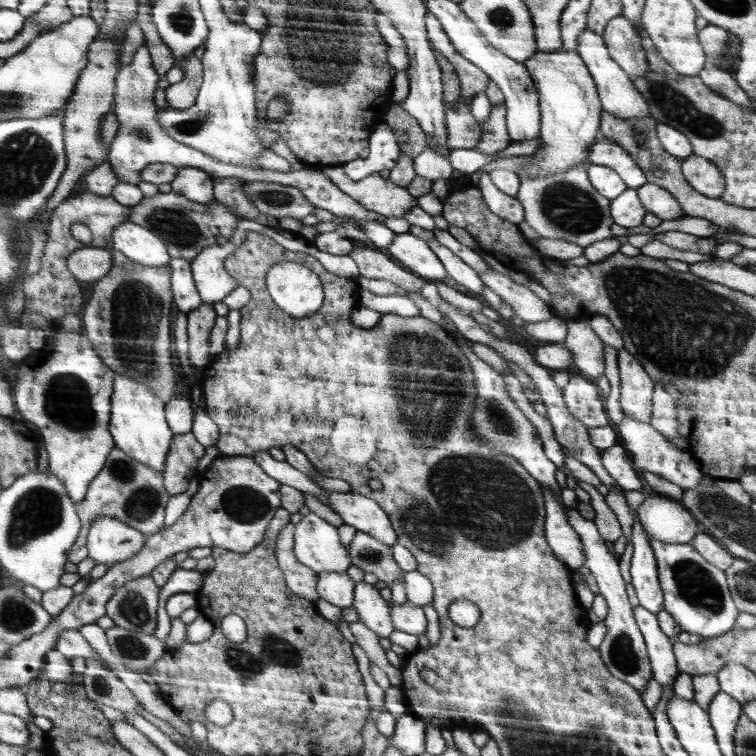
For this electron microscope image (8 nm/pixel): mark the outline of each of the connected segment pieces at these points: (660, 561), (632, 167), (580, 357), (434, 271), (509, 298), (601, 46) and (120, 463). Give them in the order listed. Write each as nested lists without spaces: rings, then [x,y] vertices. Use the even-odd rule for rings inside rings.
[[[649,536],[657,560],[657,571],[663,593],[663,609],[678,622],[683,632],[703,639],[729,633],[737,622],[739,611],[729,591],[725,570],[709,563],[690,543],[670,544]]]
[[[600,137],[590,151],[589,165],[608,166],[621,176],[629,189],[640,189],[648,183],[648,176],[637,166],[636,160],[618,144]]]
[[[587,321],[567,322],[567,335],[563,343],[573,354],[573,364],[592,379],[603,375],[605,356],[603,342]]]
[[[410,233],[396,234],[395,239],[383,251],[406,270],[431,283],[446,282],[448,270],[428,248],[428,243],[418,235]]]
[[[497,271],[480,272],[482,284],[510,305],[510,308],[526,322],[542,322],[554,316],[552,308],[540,299],[527,286],[518,284],[511,276],[506,276]]]
[[[586,28],[579,36],[578,46],[575,51],[580,55],[584,65],[588,67],[588,71],[596,84],[596,91],[601,99],[601,105],[604,110],[612,116],[620,120],[630,120],[630,118],[650,118],[650,110],[648,109],[645,97],[634,88],[632,77],[620,68],[620,65],[612,60],[607,46],[603,41],[603,35],[593,33]]]
[[[115,446],[108,455],[101,471],[88,485],[87,493],[82,502],[76,504],[77,513],[81,517],[84,527],[72,551],[68,554],[68,560],[78,564],[87,557],[85,551],[88,527],[98,517],[116,517],[127,525],[142,531],[145,535],[153,535],[160,532],[165,526],[165,511],[169,508],[171,496],[165,489],[165,479],[162,471],[150,468],[135,461],[125,451]]]

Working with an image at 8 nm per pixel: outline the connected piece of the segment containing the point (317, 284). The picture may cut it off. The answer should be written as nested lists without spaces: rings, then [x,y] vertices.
[[[282,261],[268,273],[267,283],[277,305],[295,317],[316,313],[324,304],[324,284],[306,262]]]

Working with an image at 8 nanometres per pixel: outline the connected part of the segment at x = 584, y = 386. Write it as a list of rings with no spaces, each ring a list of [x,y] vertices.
[[[572,375],[569,377],[568,384],[560,391],[570,414],[589,428],[608,424],[604,404],[598,398],[598,389],[598,386],[590,384],[582,376]]]

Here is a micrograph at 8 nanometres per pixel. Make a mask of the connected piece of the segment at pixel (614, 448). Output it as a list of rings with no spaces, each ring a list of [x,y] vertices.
[[[612,445],[601,453],[601,463],[624,490],[642,490],[640,478],[632,466],[632,456],[623,445]]]

